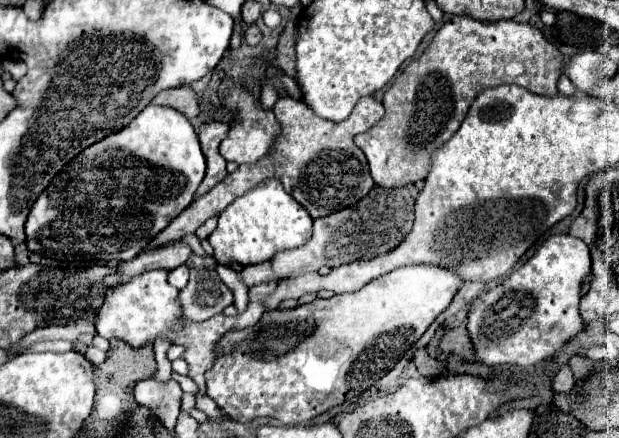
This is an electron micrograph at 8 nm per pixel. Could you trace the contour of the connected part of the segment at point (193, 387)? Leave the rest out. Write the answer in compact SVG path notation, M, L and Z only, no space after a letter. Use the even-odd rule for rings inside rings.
M172 372L171 378L178 382L183 392L194 394L198 393L197 385L190 377L182 376L178 373Z

